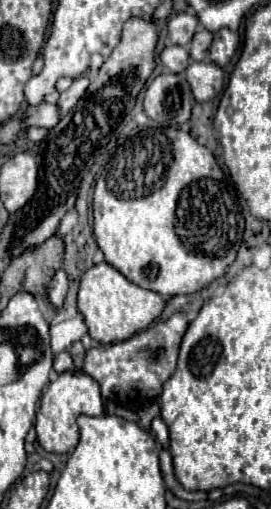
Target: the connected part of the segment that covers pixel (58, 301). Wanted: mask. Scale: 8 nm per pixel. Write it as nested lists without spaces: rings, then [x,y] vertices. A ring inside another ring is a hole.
[[[57,270],[57,274],[53,276],[51,284],[47,286],[47,296],[49,296],[51,304],[53,304],[57,310],[63,306],[65,294],[67,294],[67,276],[65,276],[63,270]]]

